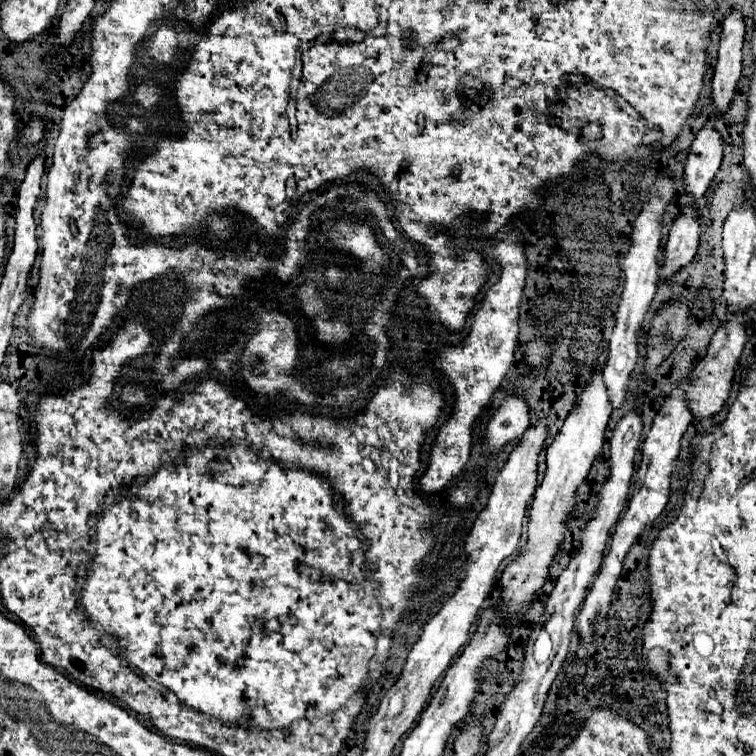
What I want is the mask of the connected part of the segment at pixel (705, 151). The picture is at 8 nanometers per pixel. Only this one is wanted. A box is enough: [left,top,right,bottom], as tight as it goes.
[683,123,723,199]

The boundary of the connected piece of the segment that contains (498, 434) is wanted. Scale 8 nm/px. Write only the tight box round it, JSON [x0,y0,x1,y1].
[485,395,529,453]

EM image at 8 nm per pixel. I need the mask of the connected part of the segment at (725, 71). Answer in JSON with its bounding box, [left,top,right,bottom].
[713,11,745,115]

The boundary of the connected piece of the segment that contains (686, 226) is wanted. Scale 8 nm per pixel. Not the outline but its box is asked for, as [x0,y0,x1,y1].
[659,209,699,281]

